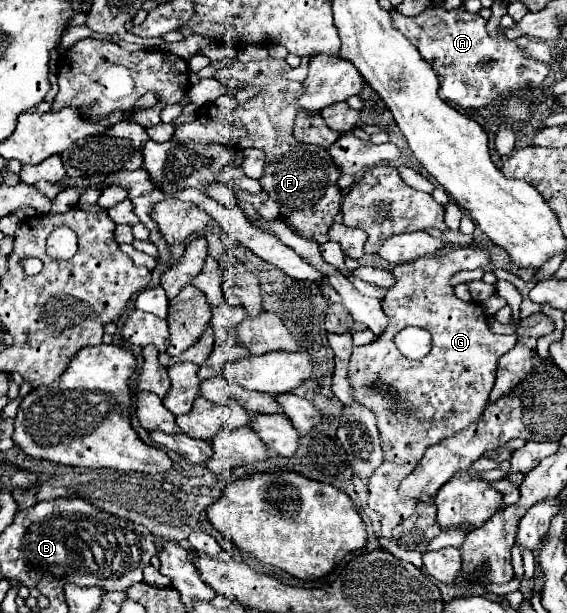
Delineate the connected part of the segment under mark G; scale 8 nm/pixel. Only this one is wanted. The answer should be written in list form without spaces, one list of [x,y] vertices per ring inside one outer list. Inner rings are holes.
[[[447,248],[433,256],[397,266],[393,270],[397,282],[383,300],[383,312],[389,318],[387,330],[375,342],[353,348],[349,360],[353,398],[375,414],[385,454],[381,468],[373,472],[367,484],[369,506],[381,516],[381,534],[385,538],[391,538],[391,530],[407,516],[415,514],[419,502],[397,494],[401,480],[417,468],[429,446],[481,418],[495,382],[497,360],[515,346],[517,338],[513,334],[493,334],[483,308],[477,302],[459,300],[449,284],[455,272],[485,268],[485,264],[489,264],[489,254],[481,248]],[[407,326],[425,328],[433,338],[431,352],[423,360],[405,358],[393,342],[395,334]],[[379,386],[385,386],[387,392],[381,392]],[[395,402],[403,402],[407,408],[413,408],[413,412],[397,412]]]

